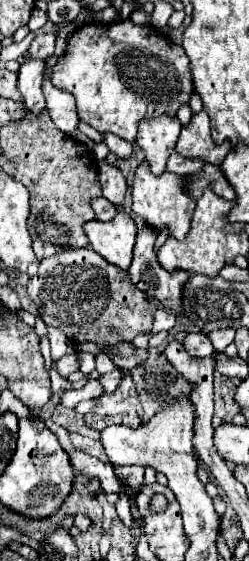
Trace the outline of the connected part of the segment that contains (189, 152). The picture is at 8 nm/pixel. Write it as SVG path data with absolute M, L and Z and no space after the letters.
M204 111L196 113L188 127L182 127L180 139L176 143L176 151L182 157L200 159L200 161L212 163L212 165L222 165L222 161L230 149L232 149L232 145L228 145L228 143L222 143L222 147L220 147L212 141L210 121Z

